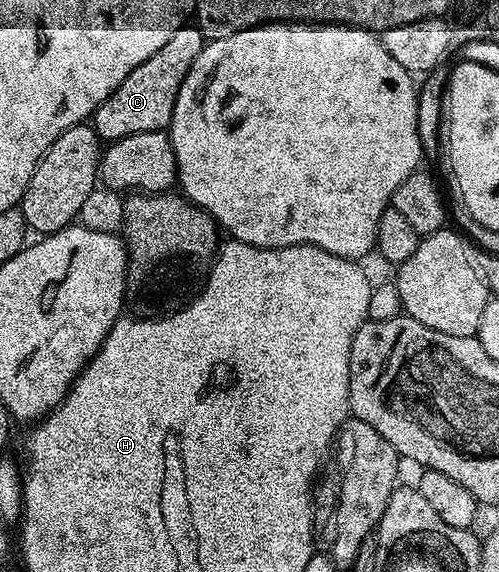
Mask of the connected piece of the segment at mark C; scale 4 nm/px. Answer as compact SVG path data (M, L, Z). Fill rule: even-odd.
M185 23L179 31L175 31L175 35L171 35L171 39L167 39L167 43L163 43L163 47L159 47L159 51L155 51L155 55L151 55L151 59L139 63L139 67L135 67L135 71L131 71L131 75L127 75L127 79L123 79L123 83L119 83L113 94L93 112L91 124L102 142L112 143L127 135L139 135L143 131L168 130L179 87L183 87L183 79L187 79L191 63L199 59L199 51L203 51L206 43L205 36L197 30L196 24Z

